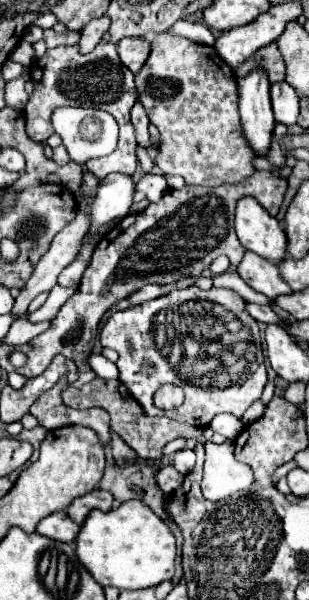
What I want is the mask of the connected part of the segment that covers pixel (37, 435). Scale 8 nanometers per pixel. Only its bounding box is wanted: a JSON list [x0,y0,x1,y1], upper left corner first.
[16,426,46,454]

